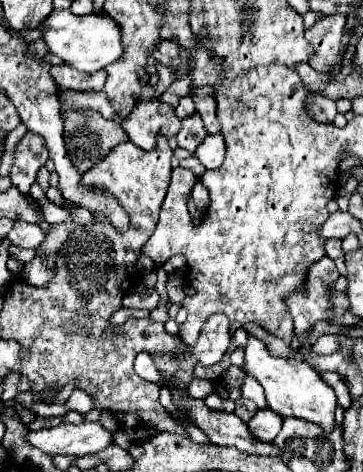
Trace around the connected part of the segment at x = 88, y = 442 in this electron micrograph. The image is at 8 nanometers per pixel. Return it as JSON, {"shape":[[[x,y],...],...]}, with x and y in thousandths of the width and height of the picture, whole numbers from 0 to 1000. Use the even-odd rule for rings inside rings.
{"shape":[[[229,894],[229,898],[163,898],[152,907],[80,911],[69,932],[107,949],[124,962],[190,962],[190,966],[234,966],[262,962],[295,949],[311,928],[273,894]]]}

